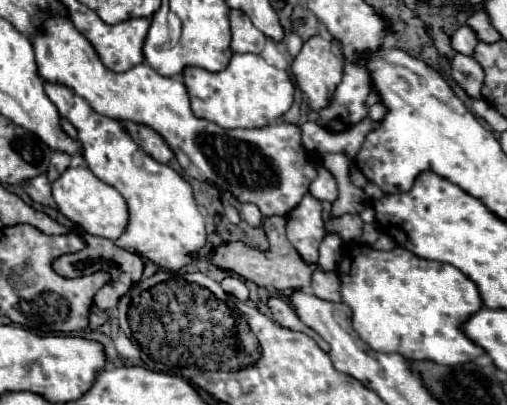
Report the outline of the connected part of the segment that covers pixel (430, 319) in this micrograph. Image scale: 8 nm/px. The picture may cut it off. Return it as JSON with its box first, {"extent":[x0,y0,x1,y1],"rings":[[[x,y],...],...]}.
{"extent":[338,244,486,366],"rings":[[[350,244],[346,248],[344,264],[338,266],[338,276],[342,280],[342,302],[352,308],[354,328],[372,350],[398,352],[408,360],[432,360],[448,366],[466,364],[486,354],[482,346],[472,342],[462,332],[462,324],[484,306],[478,286],[452,264],[424,260],[406,248],[382,252],[372,250],[366,244]]]}

